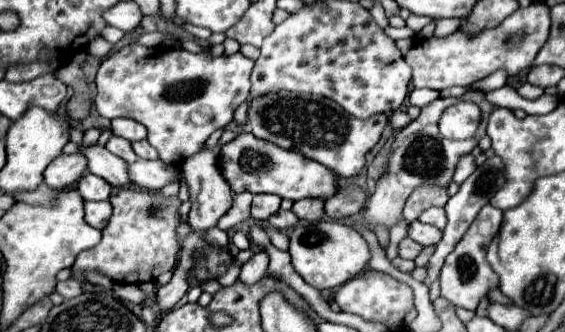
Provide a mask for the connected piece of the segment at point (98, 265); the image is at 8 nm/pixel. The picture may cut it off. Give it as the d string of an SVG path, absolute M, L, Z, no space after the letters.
M121 188L109 199L112 206L111 220L103 228L99 246L77 256L71 266L71 278L85 280L85 272L93 270L113 282L141 284L151 282L159 274L173 270L177 252L181 248L175 228L183 222L179 218L179 198L165 198L161 192L147 192L139 188Z

